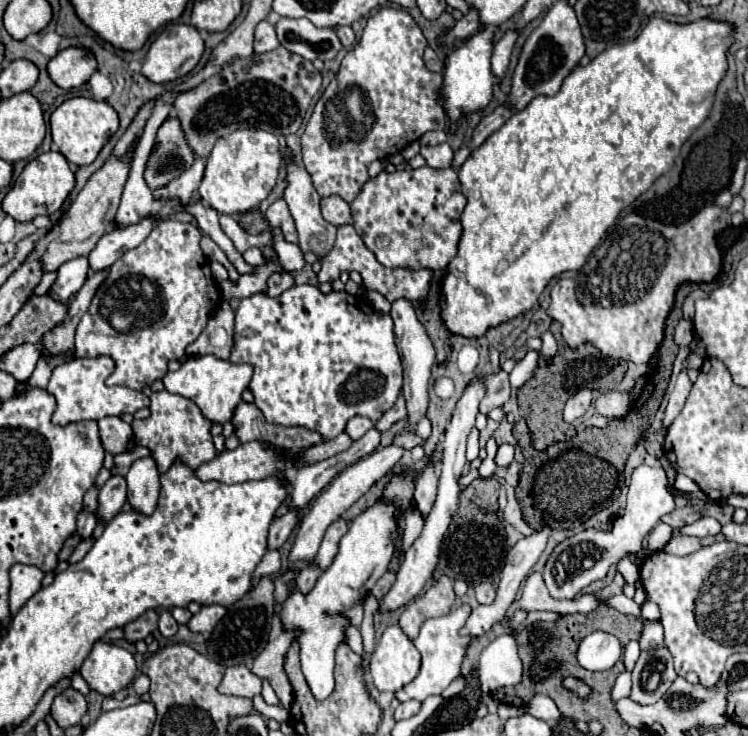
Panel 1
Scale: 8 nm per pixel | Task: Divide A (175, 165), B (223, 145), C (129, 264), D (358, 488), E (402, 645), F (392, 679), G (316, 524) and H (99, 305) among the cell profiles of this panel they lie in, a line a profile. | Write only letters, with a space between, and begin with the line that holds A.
A
B
C H
D G
E F

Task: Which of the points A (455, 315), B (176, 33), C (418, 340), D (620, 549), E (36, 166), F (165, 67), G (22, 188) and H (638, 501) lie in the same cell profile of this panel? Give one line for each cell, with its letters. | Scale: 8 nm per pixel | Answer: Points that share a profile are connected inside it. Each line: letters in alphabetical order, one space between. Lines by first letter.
A
B F
C
D H
E G

